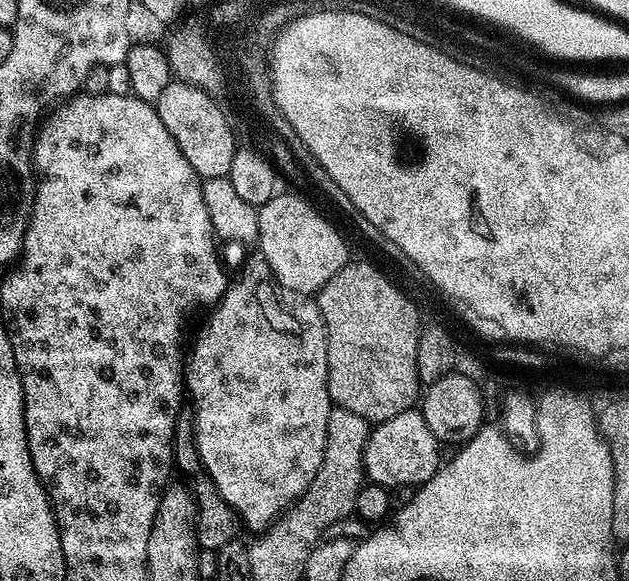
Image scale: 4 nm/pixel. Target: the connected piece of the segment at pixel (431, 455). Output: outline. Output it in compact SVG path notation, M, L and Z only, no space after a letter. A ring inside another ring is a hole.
M413 408L379 423L369 433L364 449L364 473L367 481L385 488L393 486L419 487L429 482L442 465L442 443L426 424L423 413Z

